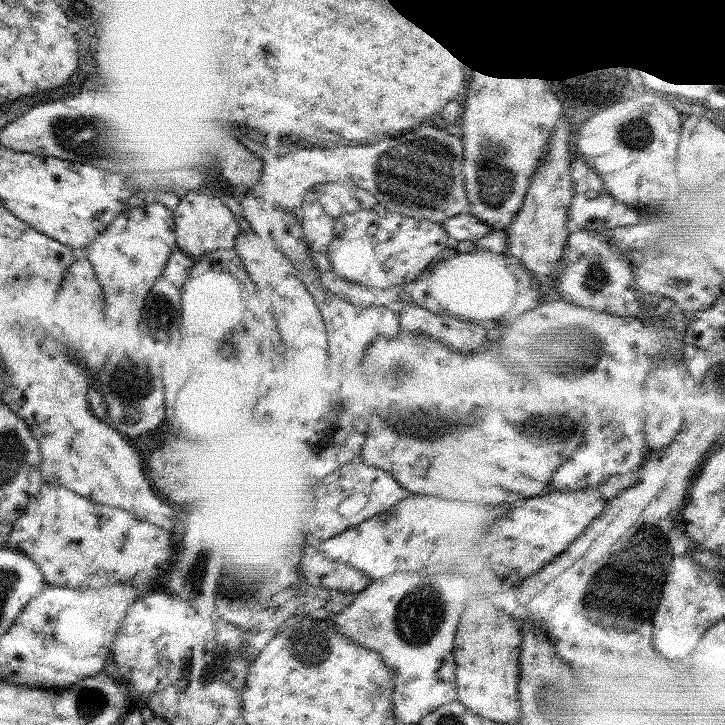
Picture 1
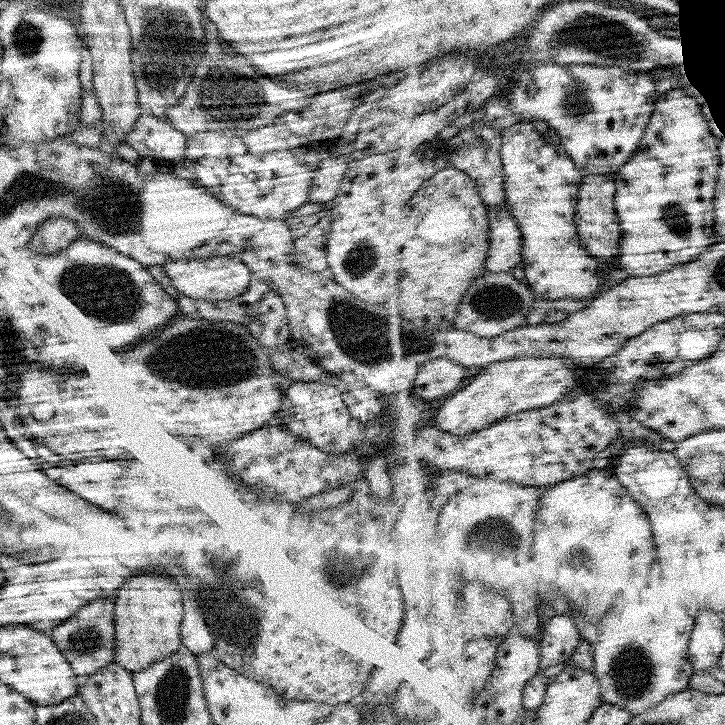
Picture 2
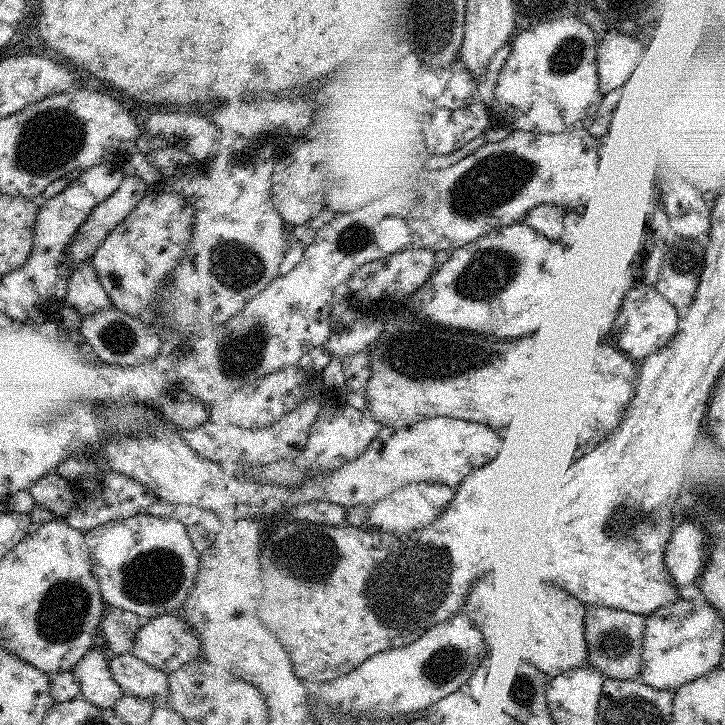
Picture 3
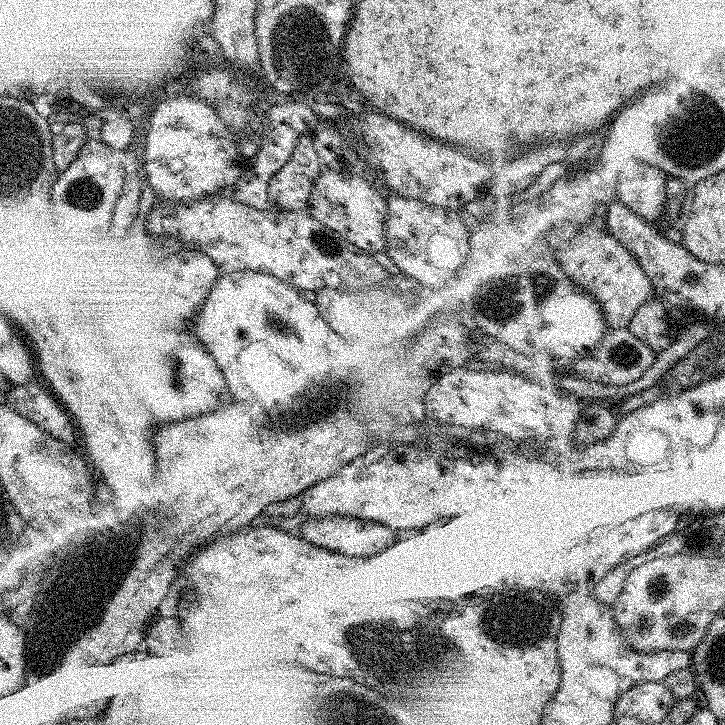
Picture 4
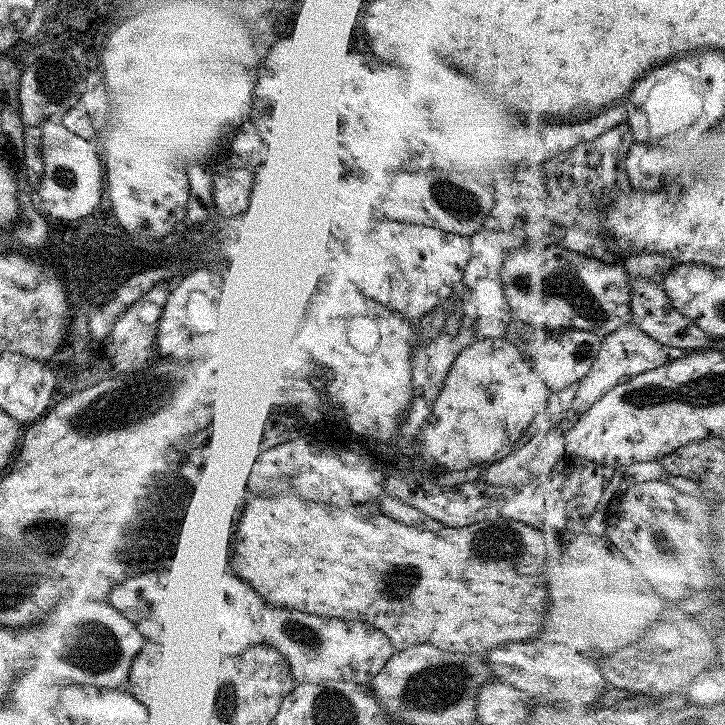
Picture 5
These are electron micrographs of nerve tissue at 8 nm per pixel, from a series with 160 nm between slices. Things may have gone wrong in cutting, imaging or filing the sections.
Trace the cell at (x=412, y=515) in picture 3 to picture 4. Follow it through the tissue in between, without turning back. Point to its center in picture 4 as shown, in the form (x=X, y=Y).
(x=350, y=536)

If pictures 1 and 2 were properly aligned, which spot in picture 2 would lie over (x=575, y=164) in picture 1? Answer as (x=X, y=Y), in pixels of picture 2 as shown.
(x=92, y=62)

